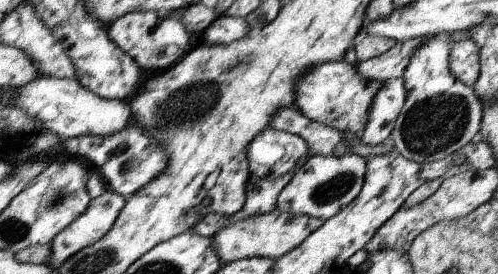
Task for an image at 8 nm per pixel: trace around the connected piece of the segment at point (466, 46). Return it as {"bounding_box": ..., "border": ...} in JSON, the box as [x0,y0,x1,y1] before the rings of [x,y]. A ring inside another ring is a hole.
{"bounding_box":[449,39,480,86],"border":[[[465,39],[452,46],[449,66],[463,84],[474,86],[480,75],[480,48],[473,39]]]}

